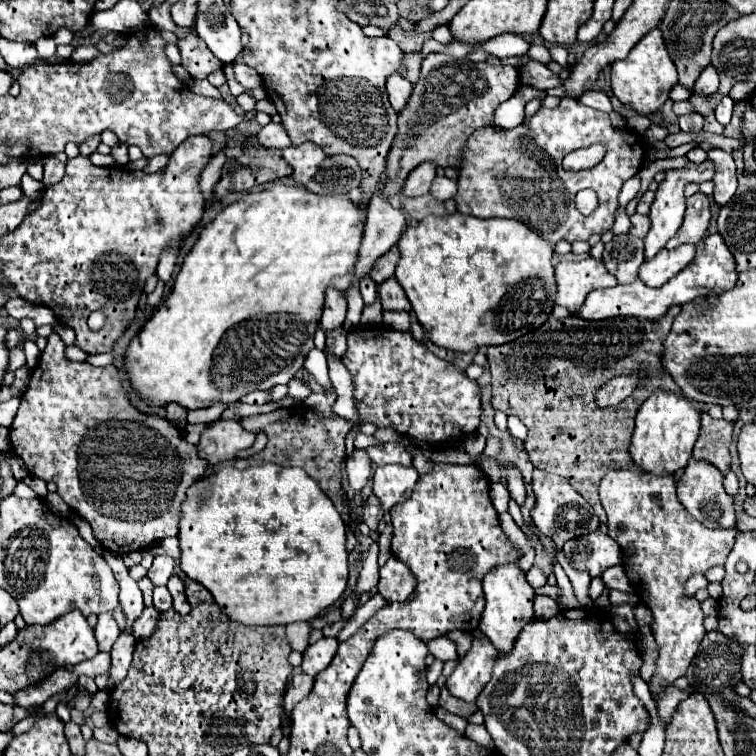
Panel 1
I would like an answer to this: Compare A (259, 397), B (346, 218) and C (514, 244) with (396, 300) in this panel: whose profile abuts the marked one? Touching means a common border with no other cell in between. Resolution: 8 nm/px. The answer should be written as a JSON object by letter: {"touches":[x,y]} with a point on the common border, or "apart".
{"A":"apart","B":"apart","C":{"touches":[405,293]}}

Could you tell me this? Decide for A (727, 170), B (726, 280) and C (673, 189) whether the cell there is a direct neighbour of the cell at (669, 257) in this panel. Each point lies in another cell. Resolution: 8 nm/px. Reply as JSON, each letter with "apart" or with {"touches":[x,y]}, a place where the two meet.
{"A":"apart","B":{"touches":[672,276]},"C":{"touches":[655,255]}}

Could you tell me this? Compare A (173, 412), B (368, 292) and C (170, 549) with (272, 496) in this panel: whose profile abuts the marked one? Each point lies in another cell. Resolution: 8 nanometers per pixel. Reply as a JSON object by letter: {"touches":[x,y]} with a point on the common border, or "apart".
{"A":"apart","B":"apart","C":{"touches":[179,548]}}

